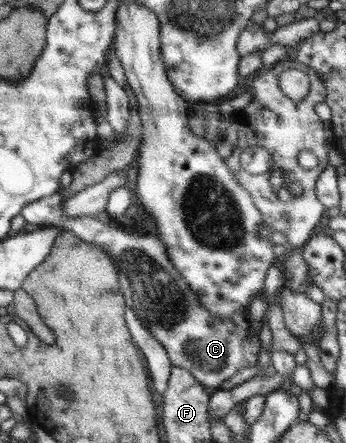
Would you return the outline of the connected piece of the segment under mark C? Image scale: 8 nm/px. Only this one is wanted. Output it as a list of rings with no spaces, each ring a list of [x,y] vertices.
[[[56,191],[25,205],[20,215],[26,223],[57,226],[87,244],[95,244],[108,251],[116,264],[127,308],[132,308],[142,326],[166,350],[174,366],[188,370],[200,384],[212,390],[219,388],[224,380],[238,370],[256,365],[261,341],[256,333],[252,333],[254,330],[250,331],[248,314],[238,311],[224,319],[212,315],[174,268],[168,257],[167,245],[160,238],[156,235],[124,233],[115,228],[115,225],[103,224],[95,216],[69,218],[63,212],[66,202],[67,198],[60,191]]]

